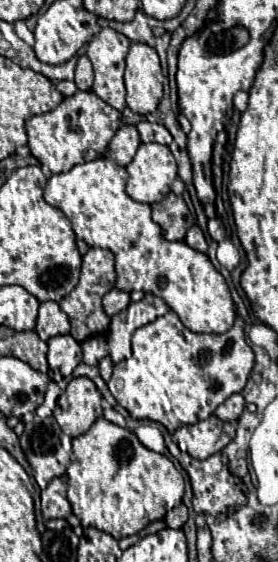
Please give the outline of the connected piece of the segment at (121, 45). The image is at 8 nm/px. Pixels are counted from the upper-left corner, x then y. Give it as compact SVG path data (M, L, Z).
M101 29L87 47L87 57L95 69L93 93L117 111L125 109L123 73L129 47L131 41L113 29Z

